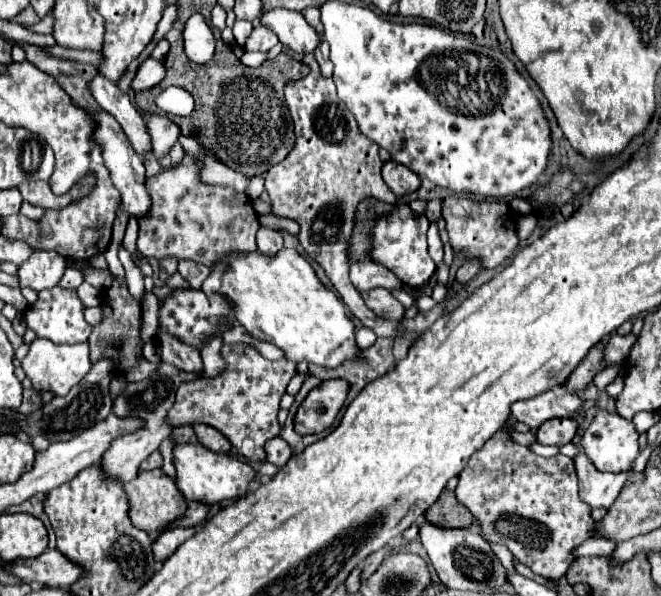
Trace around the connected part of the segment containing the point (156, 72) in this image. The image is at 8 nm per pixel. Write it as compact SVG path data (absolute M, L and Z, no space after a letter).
M147 58L137 74L135 74L135 92L139 90L149 90L153 86L157 86L161 80L165 78L165 66L161 60L155 60L155 58Z

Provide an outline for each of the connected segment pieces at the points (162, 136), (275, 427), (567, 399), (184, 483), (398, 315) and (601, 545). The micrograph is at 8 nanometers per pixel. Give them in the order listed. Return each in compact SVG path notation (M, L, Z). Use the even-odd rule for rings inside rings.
M141 110L139 114L141 114L143 122L145 122L145 128L149 130L155 156L161 158L161 156L167 154L169 148L177 142L177 138L179 138L179 128L177 128L167 116L151 114L151 112L145 112L145 110Z
M223 344L221 358L225 360L225 370L215 378L201 378L193 382L183 382L177 390L177 402L169 410L169 422L179 424L209 424L229 438L229 442L239 450L239 442L253 440L253 456L249 460L265 460L263 444L279 436L281 426L277 420L279 402L285 394L289 380L297 374L297 364L291 360L271 362L263 358L249 344Z
M547 390L545 394L517 400L511 406L511 416L529 428L539 428L549 418L569 418L569 414L573 414L581 404L583 400L573 398L573 394L553 394L553 390Z
M179 442L177 446L173 446L173 466L177 470L175 484L185 496L185 500L203 500L209 504L241 498L255 476L255 470L249 462L213 452L199 442Z
M373 288L369 292L363 292L363 300L365 300L367 308L373 310L379 318L401 322L405 316L403 304L399 300L395 300L393 294L385 288Z
M593 537L586 540L573 551L575 559L582 556L608 556L616 548L615 542L606 538Z

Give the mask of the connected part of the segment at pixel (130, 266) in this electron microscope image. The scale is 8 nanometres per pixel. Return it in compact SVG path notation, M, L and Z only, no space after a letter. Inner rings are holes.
M123 242L119 244L119 260L121 260L121 264L123 264L123 268L125 268L125 282L127 282L127 288L129 288L129 292L131 292L131 296L143 306L143 296L145 296L145 288L143 288L143 274L141 274L141 270L133 264L133 260L131 260L131 254L125 250L125 246L123 246Z

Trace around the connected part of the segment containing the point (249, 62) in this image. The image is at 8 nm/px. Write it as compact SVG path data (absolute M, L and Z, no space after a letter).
M243 52L243 56L241 56L241 62L245 64L245 66L249 66L249 68L257 68L257 66L261 66L263 62L267 60L267 52Z

